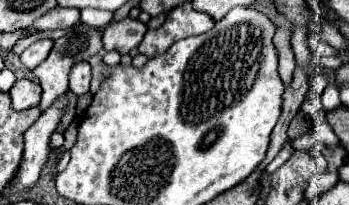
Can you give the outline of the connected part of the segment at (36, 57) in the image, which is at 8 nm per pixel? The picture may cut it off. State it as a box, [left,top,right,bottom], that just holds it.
[20,39,52,69]

